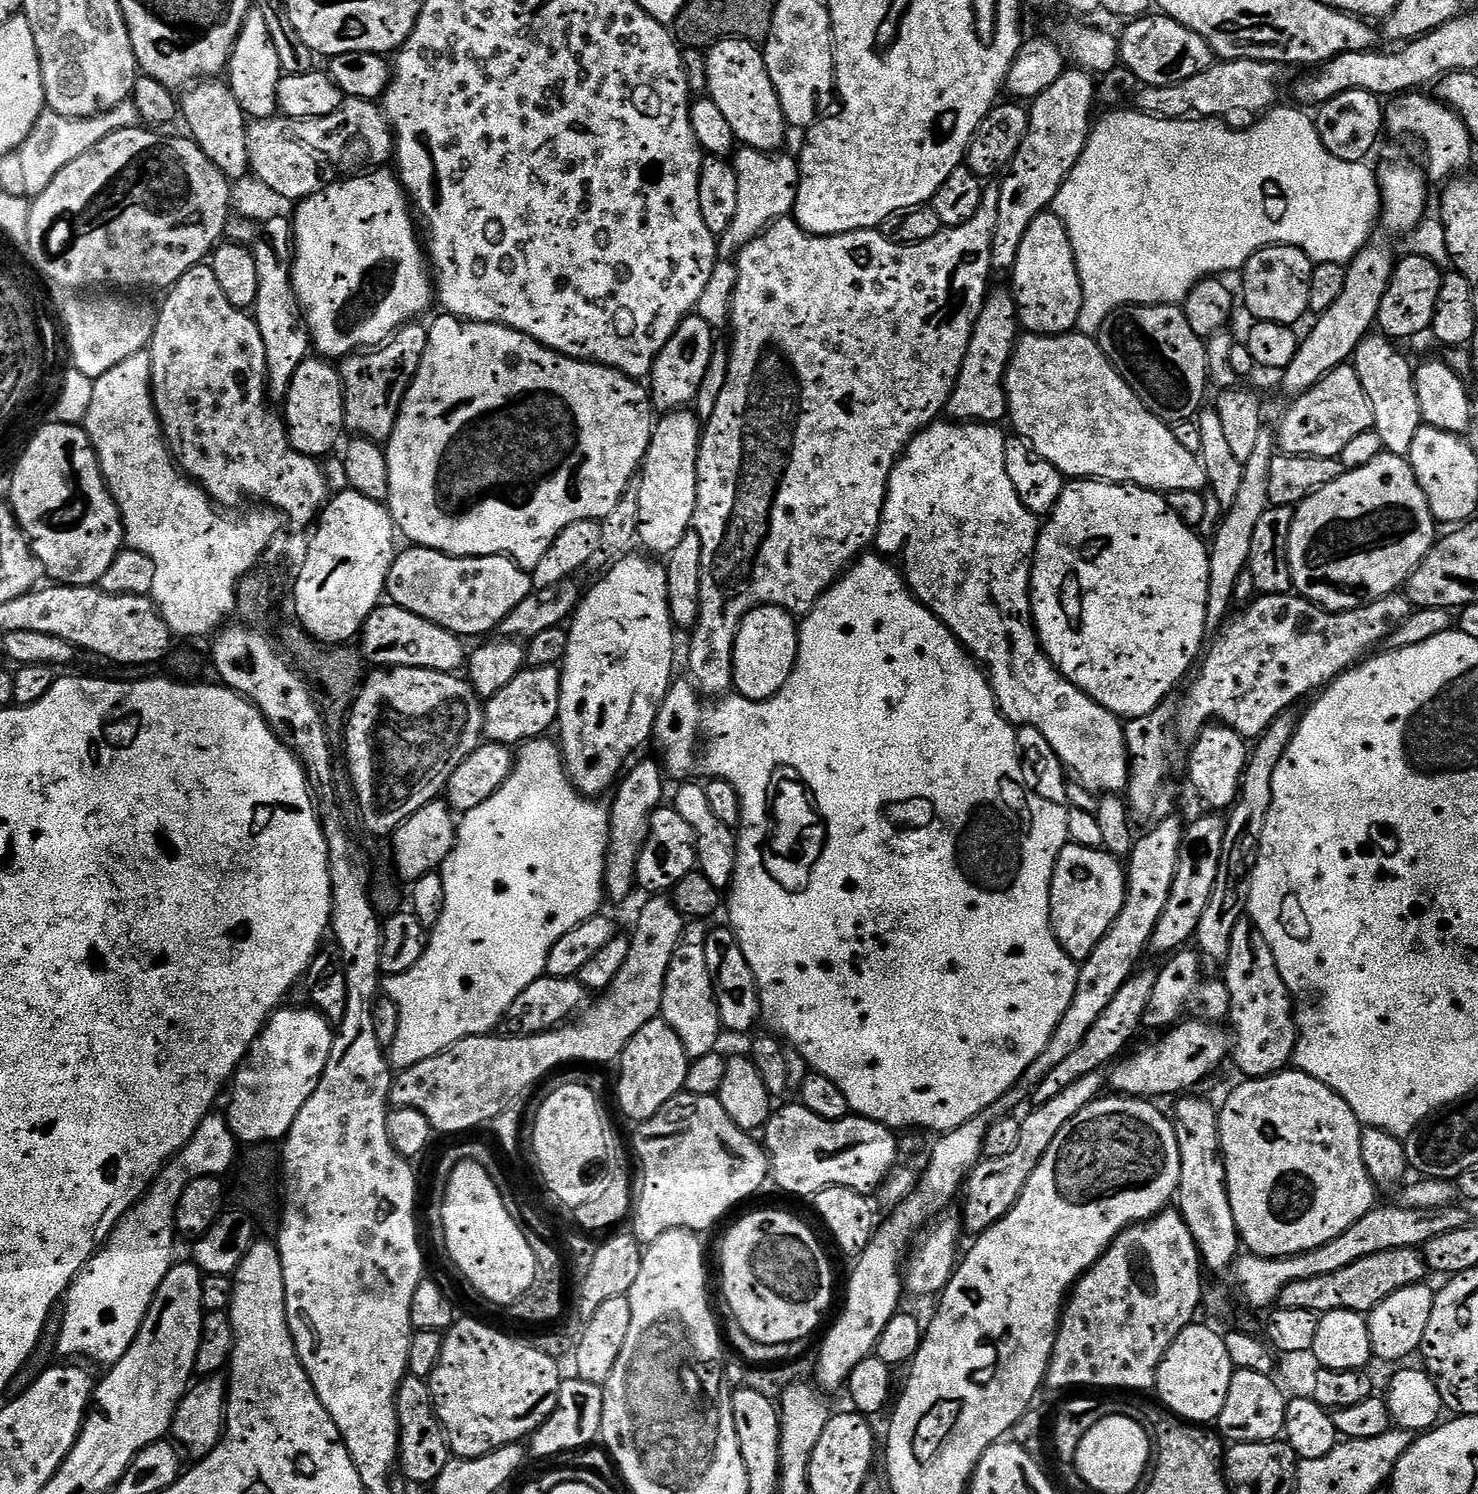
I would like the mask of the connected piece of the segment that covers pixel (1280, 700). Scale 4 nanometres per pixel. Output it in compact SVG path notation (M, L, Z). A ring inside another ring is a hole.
M1299 594L1257 595L1248 606L1245 612L1237 611L1220 629L1213 639L1217 640L1213 642L1212 649L1211 644L1207 649L1208 657L1207 652L1203 657L1204 665L1203 660L1199 665L1200 673L1199 668L1195 673L1197 676L1192 689L1180 701L1169 698L1150 714L1129 719L1124 724L1124 737L1130 761L1126 803L1130 809L1131 819L1137 825L1155 826L1173 815L1172 807L1175 806L1176 795L1180 792L1179 786L1176 785L1176 775L1179 772L1181 775L1182 765L1186 760L1186 745L1195 744L1196 737L1203 728L1215 722L1234 729L1239 736L1259 738L1268 729L1270 722L1278 718L1278 714L1296 706L1292 704L1298 703L1307 692L1319 693L1343 672L1355 668L1365 657L1375 653L1381 647L1379 644L1383 640L1384 643L1391 641L1392 635L1403 626L1408 615L1414 610L1413 604L1404 594L1383 596L1366 606L1345 612L1327 612L1325 608L1311 604Z

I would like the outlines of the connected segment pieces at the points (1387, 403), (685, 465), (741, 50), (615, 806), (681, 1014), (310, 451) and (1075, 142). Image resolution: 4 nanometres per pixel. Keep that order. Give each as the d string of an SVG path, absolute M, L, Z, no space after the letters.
M1369 334L1356 348L1350 363L1366 390L1366 398L1372 407L1372 423L1378 438L1382 438L1384 451L1395 456L1407 457L1414 434L1422 427L1418 394L1416 393L1416 373L1411 364L1396 348L1389 337L1383 334Z
M677 410L674 412L665 413L653 427L651 446L648 447L647 454L642 461L642 467L640 470L639 483L639 500L638 500L638 522L639 522L639 534L637 536L637 541L640 546L644 546L647 553L654 556L667 556L674 550L674 547L678 543L682 542L682 538L691 531L692 520L694 510L697 508L697 458L700 453L700 437L702 435L702 422L697 418L695 411L692 410Z
M722 39L707 49L705 64L707 95L730 122L730 130L734 130L737 141L759 152L783 149L784 135L790 132L790 125L782 114L774 82L770 82L763 51L751 40Z
M644 760L641 764L635 764L633 763L623 773L622 779L615 789L616 797L610 800L612 840L608 843L608 857L604 871L604 891L609 901L624 900L631 894L632 888L637 887L638 858L644 849L644 843L652 825L652 816L656 813L656 809L665 803L665 769L657 761L656 765L652 760Z
M703 920L685 923L684 936L674 950L674 958L670 958L670 970L666 974L666 986L662 990L660 1016L670 1026L670 1030L678 1034L689 1061L717 1051L716 1043L722 1037L716 991L710 970L706 966L706 938L709 931L709 925Z
M324 358L304 360L290 382L290 390L282 401L282 407L288 441L295 452L313 458L324 458L327 452L334 451L340 435L345 435L346 432L342 382L337 365Z
M1072 66L1062 73L1054 86L1050 86L1050 90L1042 90L1042 94L1031 101L1026 138L1022 138L1018 154L1014 154L999 181L998 226L994 226L992 243L993 273L1011 273L1018 262L1022 238L1026 238L1026 230L1030 230L1030 222L1055 205L1058 190L1066 182L1070 170L1074 170L1088 141L1088 133L1092 131L1092 107L1095 109L1098 104L1097 83L1093 73Z

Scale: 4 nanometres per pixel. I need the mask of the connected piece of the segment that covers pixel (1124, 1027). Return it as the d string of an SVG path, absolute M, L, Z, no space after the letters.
M1137 970L1132 973L1131 978L1122 986L1122 990L1118 990L1118 994L1114 994L1110 1006L1106 1006L1106 1010L1102 1010L1098 1022L1094 1022L1094 1026L1090 1026L1090 1034L1086 1034L1086 1038L1082 1038L1082 1046L1078 1046L1078 1050L1074 1050L1074 1054L1070 1054L1070 1058L1066 1058L1066 1062L1056 1066L1050 1074L1046 1074L1044 1080L1035 1085L1034 1100L1036 1096L1037 1105L1050 1102L1064 1088L1074 1086L1080 1078L1086 1078L1091 1072L1107 1069L1125 1051L1123 1048L1135 1038L1136 1031L1141 1031L1146 1005L1150 1003L1150 994L1154 994L1154 982L1156 981L1155 971L1144 971Z

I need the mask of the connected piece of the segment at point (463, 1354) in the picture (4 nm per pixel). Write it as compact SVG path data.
M464 1318L457 1319L443 1338L442 1354L430 1383L453 1457L469 1460L507 1444L519 1444L554 1414L560 1401L561 1365L535 1343L523 1344L480 1320Z

